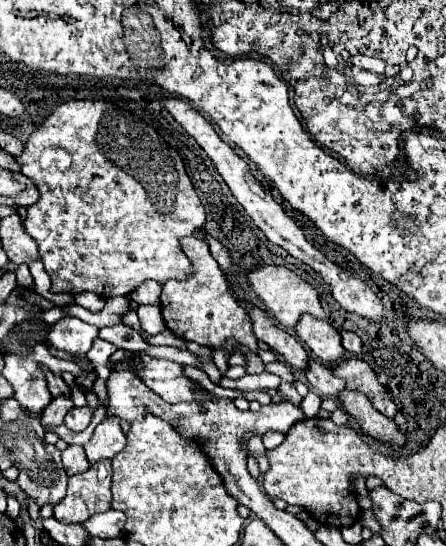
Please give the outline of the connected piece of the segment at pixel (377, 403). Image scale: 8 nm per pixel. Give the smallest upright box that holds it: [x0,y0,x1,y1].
[334,357,396,417]

